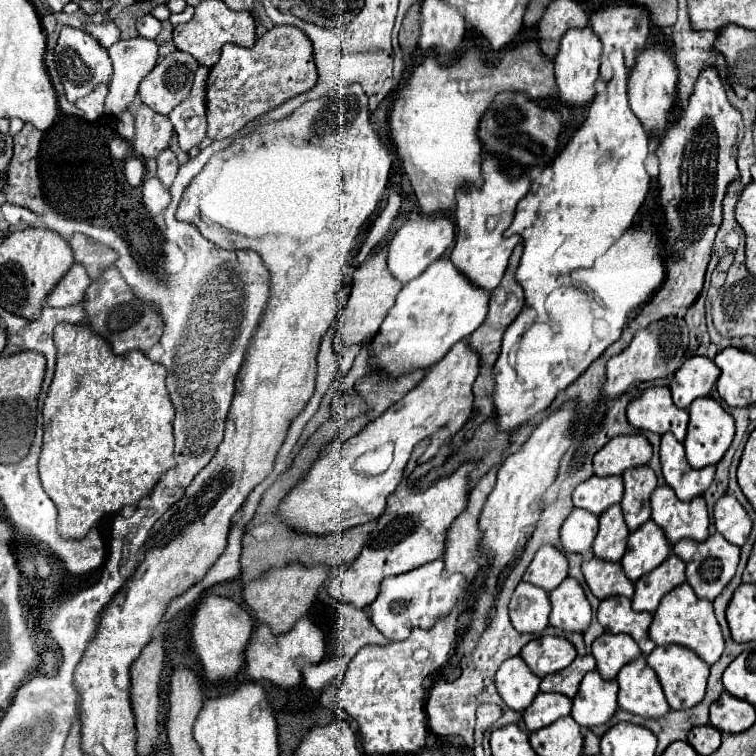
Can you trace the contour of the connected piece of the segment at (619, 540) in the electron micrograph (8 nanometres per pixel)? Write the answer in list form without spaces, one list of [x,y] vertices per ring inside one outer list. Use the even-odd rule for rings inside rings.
[[[611,505],[599,515],[599,533],[593,541],[593,553],[605,561],[621,561],[627,547],[629,529],[623,519],[621,505]]]

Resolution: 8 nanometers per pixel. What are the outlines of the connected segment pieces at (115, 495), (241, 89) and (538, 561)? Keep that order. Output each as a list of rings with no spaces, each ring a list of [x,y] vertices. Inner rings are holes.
[[[85,323],[55,327],[57,365],[53,383],[43,403],[43,449],[39,475],[47,495],[59,509],[59,535],[83,539],[105,513],[117,513],[125,505],[137,507],[149,495],[159,477],[175,465],[173,417],[175,409],[165,387],[165,367],[149,361],[145,353],[131,351],[115,357],[111,345],[95,337]]]
[[[291,25],[273,27],[263,37],[259,37],[255,41],[255,45],[249,49],[233,45],[233,43],[223,45],[221,57],[215,63],[215,67],[211,67],[209,77],[207,77],[207,123],[209,123],[207,135],[209,135],[209,139],[219,141],[219,139],[233,137],[237,131],[241,131],[253,119],[279,107],[287,99],[313,89],[315,83],[317,83],[317,69],[313,63],[311,41],[297,27],[291,27]]]
[[[543,545],[531,565],[527,567],[523,581],[541,587],[545,591],[553,591],[567,577],[567,557],[563,551],[553,545]]]

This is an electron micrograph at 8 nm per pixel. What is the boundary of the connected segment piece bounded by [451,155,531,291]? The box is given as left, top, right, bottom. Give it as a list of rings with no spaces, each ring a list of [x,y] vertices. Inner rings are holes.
[[[491,155],[483,159],[483,187],[479,189],[465,189],[457,195],[457,211],[455,211],[455,223],[457,223],[457,239],[455,247],[451,251],[451,263],[469,279],[473,285],[479,285],[485,291],[493,291],[499,281],[503,279],[503,273],[507,269],[509,255],[513,247],[519,243],[519,235],[511,235],[509,239],[503,237],[503,231],[511,225],[515,205],[527,195],[531,181],[527,175],[511,177],[505,173],[499,165],[499,161]],[[487,217],[499,217],[499,223],[493,231],[487,229]]]

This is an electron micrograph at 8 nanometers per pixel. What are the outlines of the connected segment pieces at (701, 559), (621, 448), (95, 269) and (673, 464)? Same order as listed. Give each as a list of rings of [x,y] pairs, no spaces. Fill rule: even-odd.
[[[713,533],[709,539],[705,541],[691,541],[691,539],[683,539],[679,543],[675,543],[673,553],[677,557],[681,557],[683,561],[687,561],[687,581],[691,583],[691,587],[695,589],[695,593],[699,597],[707,597],[707,599],[715,599],[727,585],[727,581],[731,581],[731,577],[735,575],[737,563],[739,563],[739,547],[725,541],[723,535]]]
[[[619,435],[609,439],[593,457],[593,471],[599,477],[621,475],[625,469],[647,465],[651,443],[645,435]]]
[[[81,233],[71,235],[69,245],[73,249],[75,263],[83,265],[91,279],[99,277],[103,273],[103,269],[107,269],[107,265],[113,265],[117,261],[117,253],[111,247],[95,243]]]
[[[673,433],[661,435],[661,467],[663,477],[669,487],[677,493],[681,501],[691,501],[697,495],[703,495],[711,485],[715,467],[693,469],[685,459],[685,447],[675,439]]]

